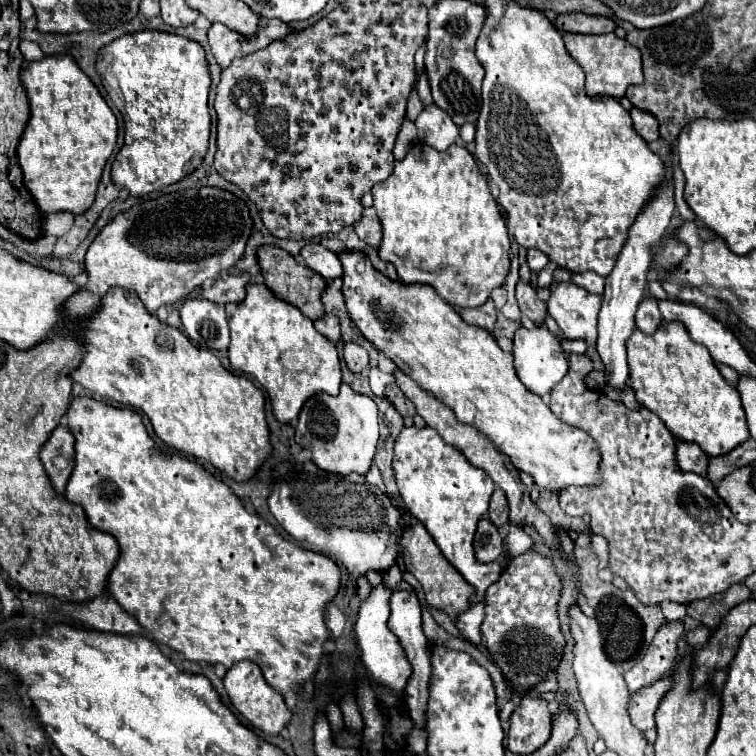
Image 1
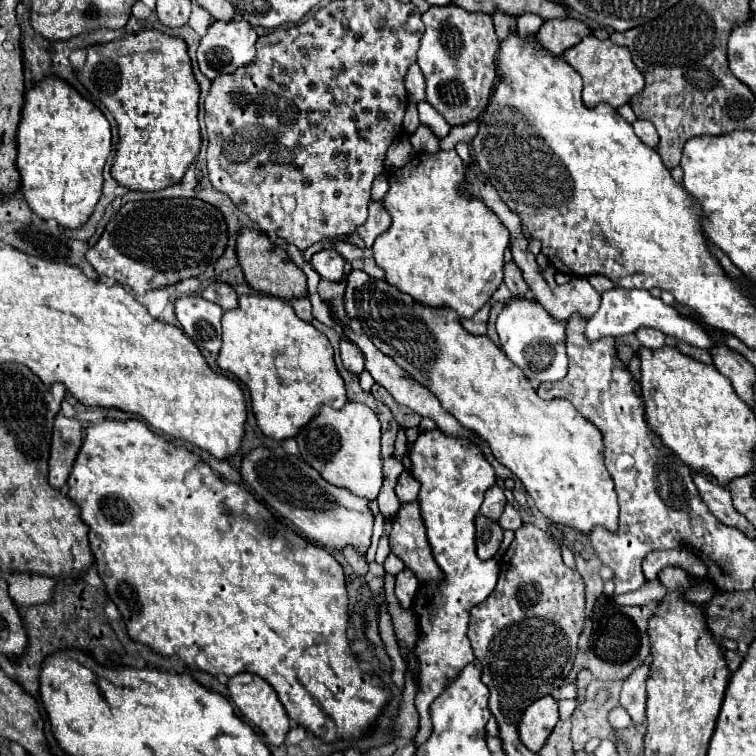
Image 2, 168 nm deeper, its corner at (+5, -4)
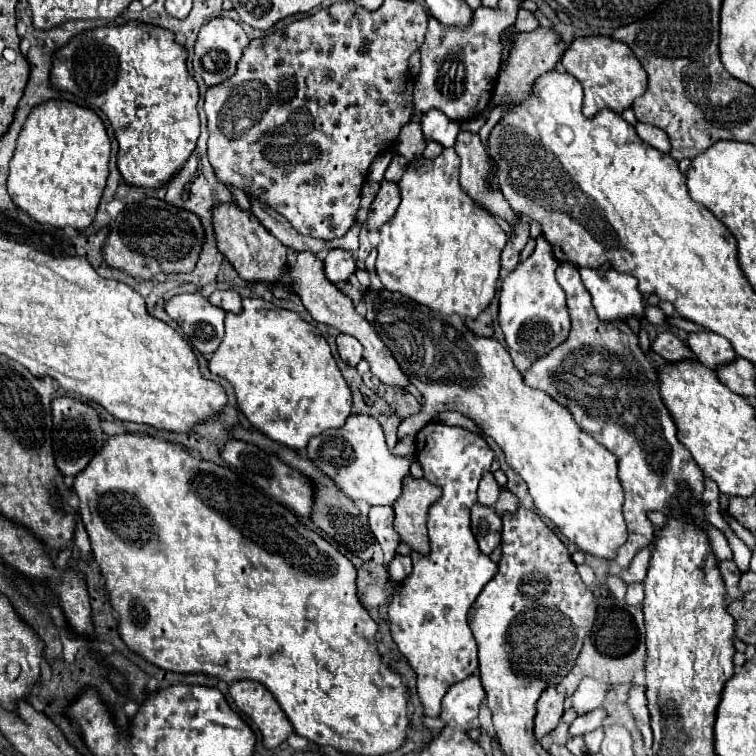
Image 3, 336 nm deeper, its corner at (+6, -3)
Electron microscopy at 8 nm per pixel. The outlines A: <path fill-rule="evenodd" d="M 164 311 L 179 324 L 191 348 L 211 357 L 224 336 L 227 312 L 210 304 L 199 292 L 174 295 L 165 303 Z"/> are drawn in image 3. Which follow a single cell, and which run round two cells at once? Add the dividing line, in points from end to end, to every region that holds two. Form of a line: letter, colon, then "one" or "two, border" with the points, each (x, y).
A: one

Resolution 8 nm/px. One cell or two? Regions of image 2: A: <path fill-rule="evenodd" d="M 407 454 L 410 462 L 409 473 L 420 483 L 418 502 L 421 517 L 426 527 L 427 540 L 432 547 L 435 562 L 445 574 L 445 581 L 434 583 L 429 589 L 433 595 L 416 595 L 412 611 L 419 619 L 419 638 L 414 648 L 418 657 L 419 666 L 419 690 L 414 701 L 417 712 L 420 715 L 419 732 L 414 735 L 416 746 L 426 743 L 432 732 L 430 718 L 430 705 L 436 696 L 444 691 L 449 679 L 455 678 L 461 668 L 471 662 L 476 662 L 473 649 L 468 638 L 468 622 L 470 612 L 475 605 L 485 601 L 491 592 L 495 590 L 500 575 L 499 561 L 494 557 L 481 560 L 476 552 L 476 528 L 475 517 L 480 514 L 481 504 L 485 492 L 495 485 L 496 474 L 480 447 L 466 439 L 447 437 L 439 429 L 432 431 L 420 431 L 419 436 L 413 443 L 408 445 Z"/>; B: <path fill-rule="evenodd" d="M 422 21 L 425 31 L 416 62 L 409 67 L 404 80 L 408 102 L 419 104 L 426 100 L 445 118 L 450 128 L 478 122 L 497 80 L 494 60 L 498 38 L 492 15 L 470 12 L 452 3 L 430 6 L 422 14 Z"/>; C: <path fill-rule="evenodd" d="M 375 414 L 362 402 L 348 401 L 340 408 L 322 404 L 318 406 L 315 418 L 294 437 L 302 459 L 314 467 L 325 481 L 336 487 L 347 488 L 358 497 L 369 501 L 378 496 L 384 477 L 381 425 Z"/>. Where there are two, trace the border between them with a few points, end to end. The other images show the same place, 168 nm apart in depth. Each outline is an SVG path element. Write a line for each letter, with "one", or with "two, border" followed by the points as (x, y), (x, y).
A: one
B: two, border (416, 62), (425, 83), (426, 99)
C: one

